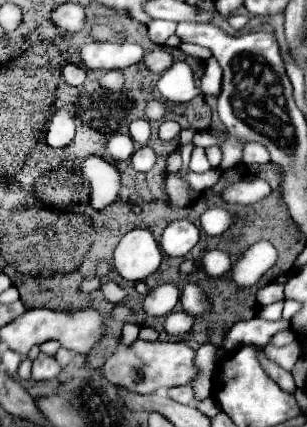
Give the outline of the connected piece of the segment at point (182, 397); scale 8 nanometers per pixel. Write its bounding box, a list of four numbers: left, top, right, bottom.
[169,386,193,404]

